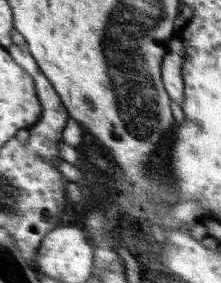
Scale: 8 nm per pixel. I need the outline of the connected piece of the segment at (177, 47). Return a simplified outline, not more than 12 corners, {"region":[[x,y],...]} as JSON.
{"region":[[171,38],[161,64],[168,96],[182,104],[185,50]]}

